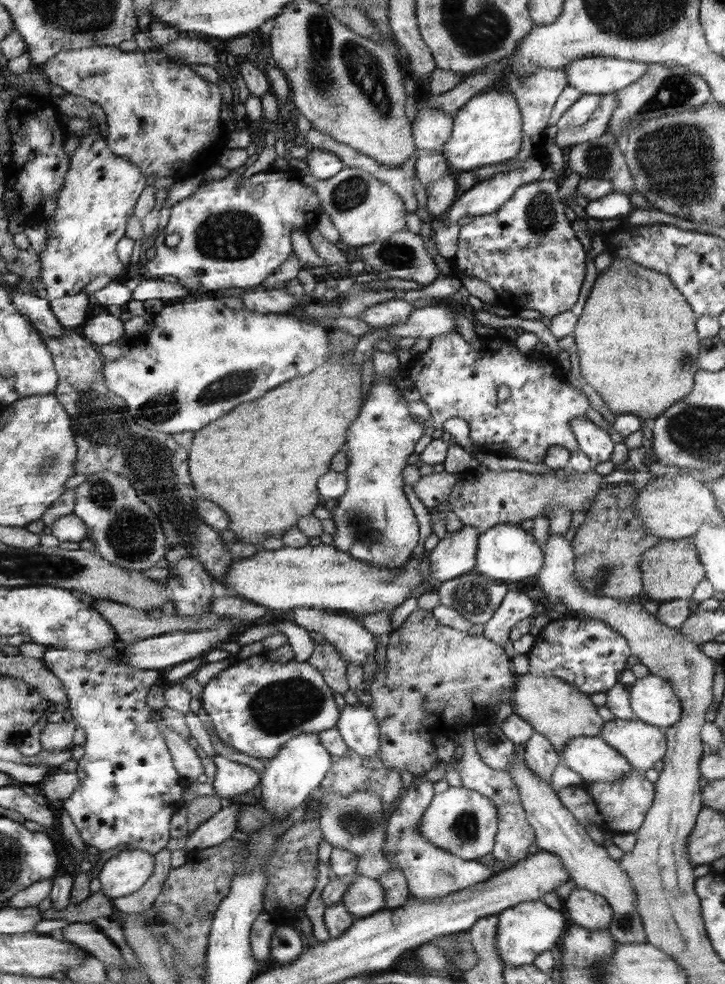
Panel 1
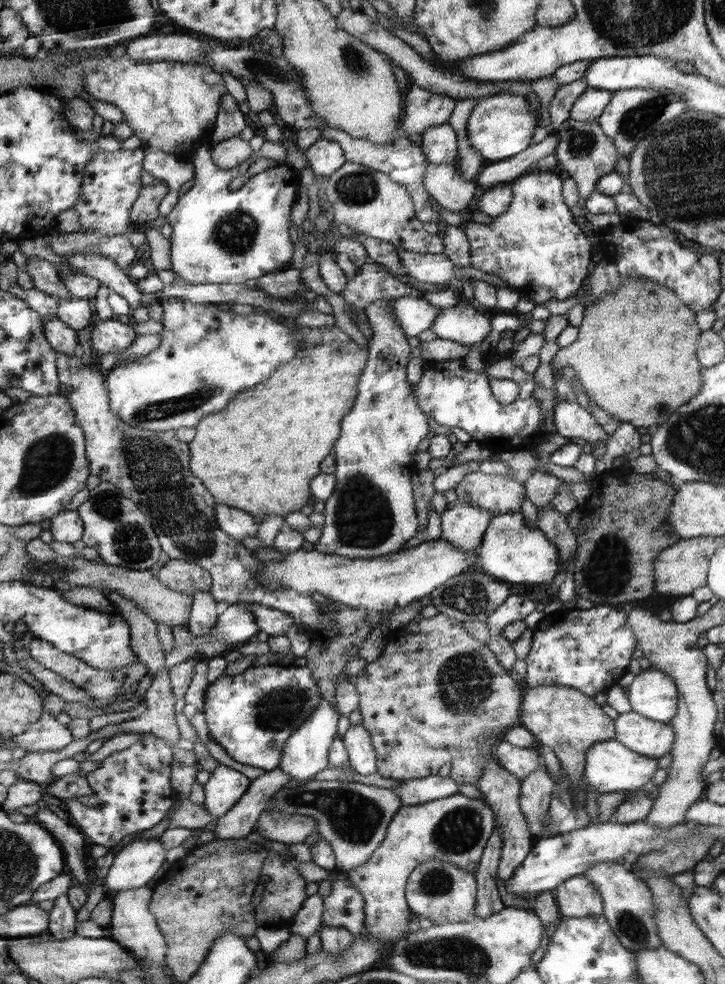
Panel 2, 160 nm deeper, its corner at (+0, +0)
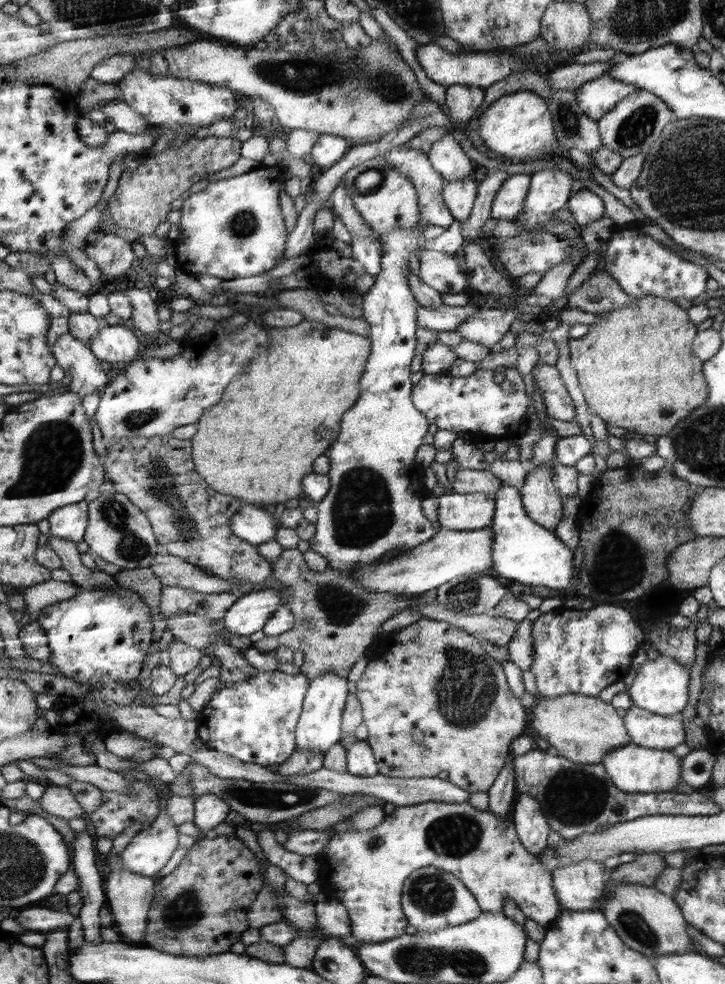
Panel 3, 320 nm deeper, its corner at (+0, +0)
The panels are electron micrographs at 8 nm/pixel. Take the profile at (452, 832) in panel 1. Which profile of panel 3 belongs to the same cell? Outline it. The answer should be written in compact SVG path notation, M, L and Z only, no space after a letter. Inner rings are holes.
M423 802L415 806L396 807L380 825L370 830L336 832L323 846L317 865L330 868L329 882L333 896L345 905L351 922L351 935L362 942L384 942L405 933L409 921L401 906L403 882L415 870L435 866L461 879L474 898L480 903L481 912L498 914L503 912L505 898L511 898L526 918L544 926L556 921L564 909L560 908L551 872L541 858L526 850L517 835L514 822L498 818L492 812L482 812L469 802L448 804L447 802Z

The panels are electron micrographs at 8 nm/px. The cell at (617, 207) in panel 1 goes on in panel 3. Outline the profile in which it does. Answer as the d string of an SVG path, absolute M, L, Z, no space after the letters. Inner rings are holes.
M585 185L578 192L574 192L566 210L572 214L576 224L588 224L604 216L604 202L595 194L593 187Z

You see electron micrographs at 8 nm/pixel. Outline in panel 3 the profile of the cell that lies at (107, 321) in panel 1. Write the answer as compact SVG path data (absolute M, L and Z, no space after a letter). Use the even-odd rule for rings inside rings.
M129 323L110 326L106 324L93 338L90 348L96 358L115 365L132 365L140 354L140 340L134 336Z

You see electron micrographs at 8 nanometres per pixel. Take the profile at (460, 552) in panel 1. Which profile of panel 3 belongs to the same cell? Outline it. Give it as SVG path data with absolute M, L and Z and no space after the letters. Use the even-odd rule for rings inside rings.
M484 493L438 497L438 519L446 530L486 530L492 525L496 500Z

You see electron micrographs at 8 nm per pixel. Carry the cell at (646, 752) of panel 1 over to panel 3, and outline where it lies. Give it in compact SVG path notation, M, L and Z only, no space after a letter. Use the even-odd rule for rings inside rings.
M633 704L624 719L631 742L638 746L672 751L686 740L680 716L654 714Z

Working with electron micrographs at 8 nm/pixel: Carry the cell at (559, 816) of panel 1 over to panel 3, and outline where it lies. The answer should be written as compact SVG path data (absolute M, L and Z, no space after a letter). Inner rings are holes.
M613 884L607 891L609 894L606 894L602 913L626 946L651 958L690 949L690 936L686 932L686 922L682 918L681 908L678 908L679 903L674 906L674 900L666 893L641 884Z

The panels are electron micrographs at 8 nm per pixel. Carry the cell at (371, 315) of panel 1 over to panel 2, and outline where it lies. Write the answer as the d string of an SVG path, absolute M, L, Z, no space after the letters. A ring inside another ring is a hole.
M416 295L401 296L391 304L391 311L399 322L404 334L418 336L430 330L441 308L433 306L427 299Z

